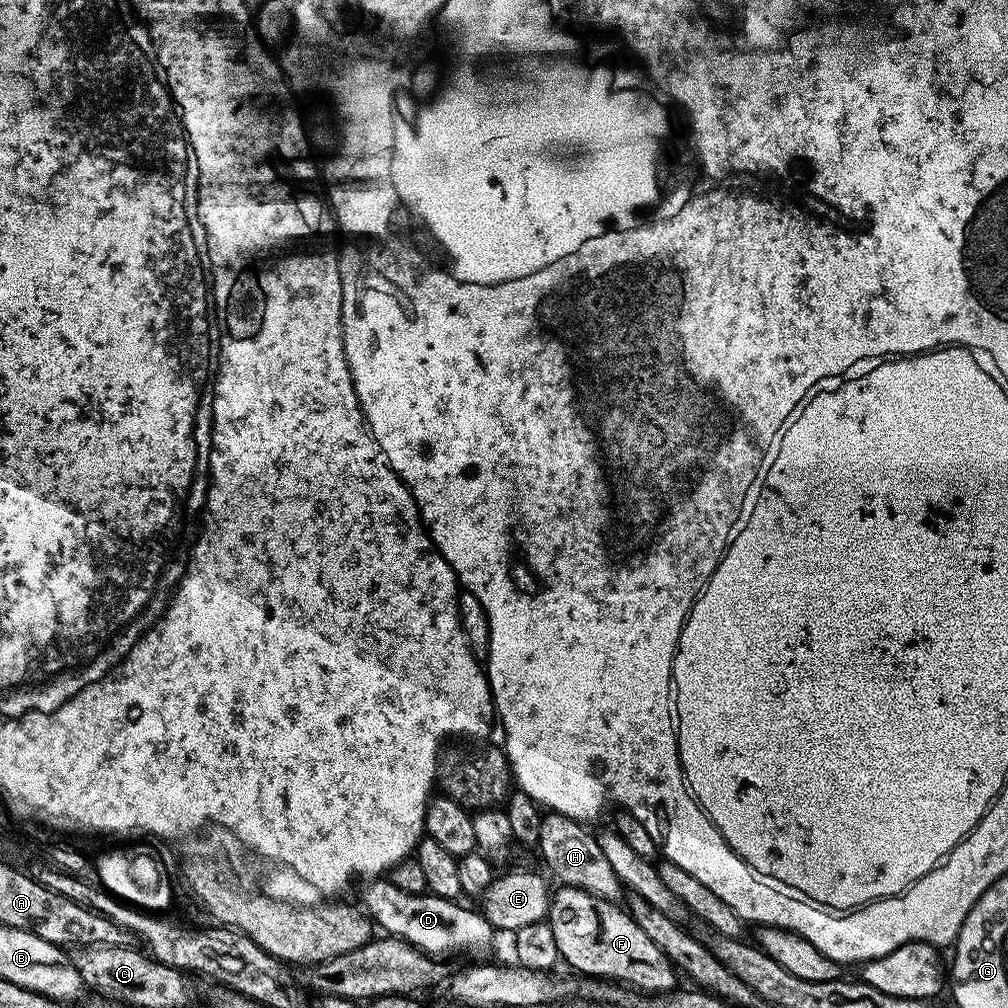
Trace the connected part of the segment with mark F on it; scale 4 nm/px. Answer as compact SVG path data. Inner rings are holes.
M565 886L557 888L557 892L555 889L551 893L546 921L553 930L559 959L564 964L566 962L574 971L581 972L584 978L599 978L604 982L615 982L637 993L644 992L640 994L663 994L677 987L678 973L673 968L672 962L619 903L604 900L584 889Z

